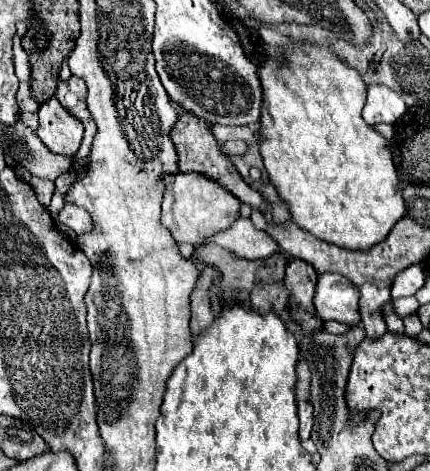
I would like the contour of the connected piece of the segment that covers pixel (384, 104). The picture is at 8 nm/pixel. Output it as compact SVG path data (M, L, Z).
M367 86L367 104L363 108L363 120L373 124L385 122L385 124L395 124L403 114L407 106L403 98L387 88L387 86Z

